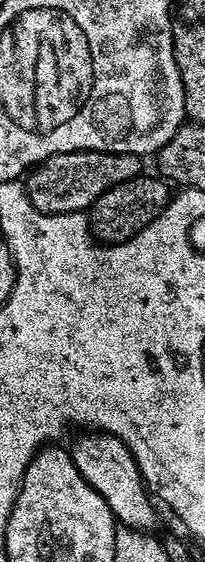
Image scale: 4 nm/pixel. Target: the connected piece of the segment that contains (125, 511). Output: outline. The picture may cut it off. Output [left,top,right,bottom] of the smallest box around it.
[70,431,157,531]

